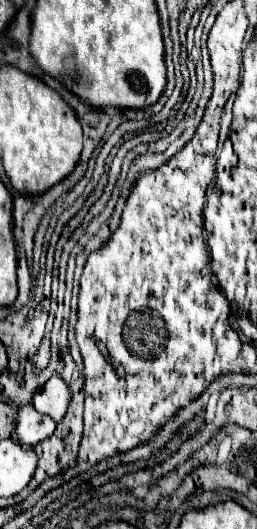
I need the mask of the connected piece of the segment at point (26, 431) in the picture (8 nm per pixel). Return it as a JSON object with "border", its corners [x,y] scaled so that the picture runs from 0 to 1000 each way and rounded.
{"border":[[[93,766],[70,773],[62,819],[78,826],[78,837],[132,845],[163,830],[187,830],[210,819],[210,807],[218,800],[179,784],[156,784],[125,766]]]}

